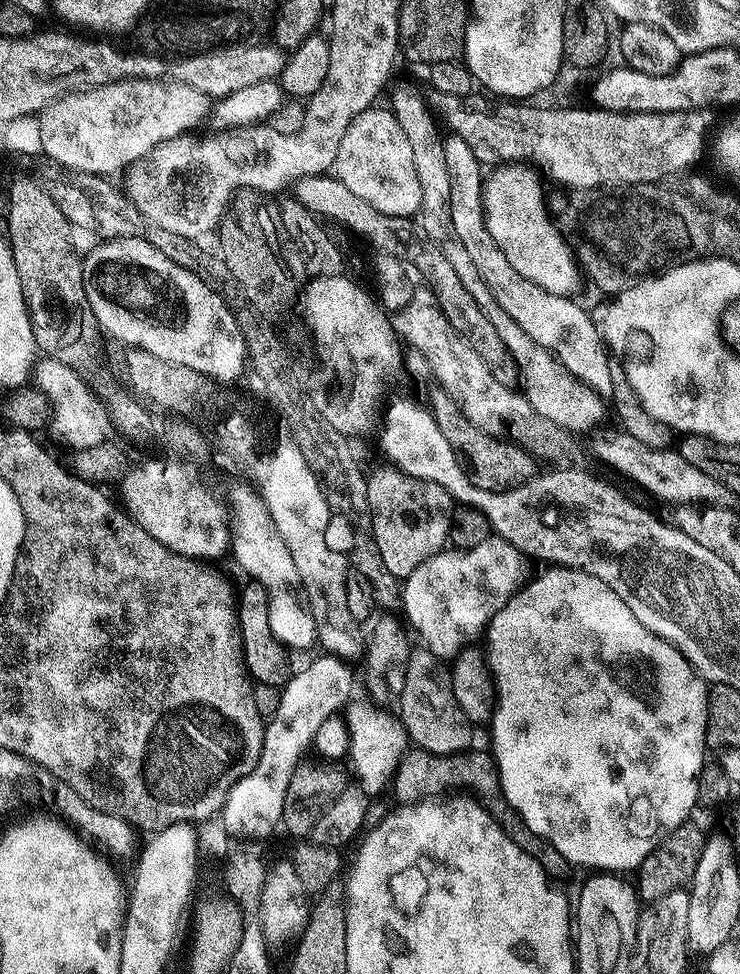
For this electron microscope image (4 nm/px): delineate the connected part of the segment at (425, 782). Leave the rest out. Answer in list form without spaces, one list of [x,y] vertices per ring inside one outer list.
[[[414,750],[405,757],[404,761],[401,761],[398,772],[401,777],[403,775],[416,776],[417,782],[424,787],[423,795],[428,798],[439,797],[439,792],[452,792],[455,788],[465,788],[468,791],[465,793],[475,797],[481,807],[503,826],[505,834],[519,848],[530,853],[547,870],[549,877],[557,878],[556,876],[566,875],[570,871],[568,859],[562,854],[558,854],[558,850],[554,850],[554,846],[550,842],[546,842],[541,836],[531,832],[526,826],[526,822],[518,814],[518,810],[514,810],[514,806],[508,804],[508,799],[502,790],[500,773],[496,770],[496,761],[485,751],[484,753],[480,751],[473,750],[458,756],[439,756],[433,752]]]

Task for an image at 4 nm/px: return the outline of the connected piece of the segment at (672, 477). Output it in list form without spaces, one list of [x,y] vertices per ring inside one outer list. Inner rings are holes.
[[[623,432],[617,434],[608,446],[610,450],[608,462],[614,469],[656,497],[666,502],[674,502],[673,504],[678,506],[694,506],[712,500],[710,499],[712,496],[710,487],[715,487],[715,481],[709,475],[703,474],[702,470],[698,470],[696,466],[687,462],[677,449],[671,447],[656,448]]]

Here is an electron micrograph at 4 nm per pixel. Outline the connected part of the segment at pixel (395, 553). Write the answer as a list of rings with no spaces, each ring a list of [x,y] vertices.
[[[395,466],[387,467],[372,468],[367,477],[370,531],[386,570],[407,578],[422,562],[445,551],[444,543],[454,532],[454,501],[442,486],[408,476]]]

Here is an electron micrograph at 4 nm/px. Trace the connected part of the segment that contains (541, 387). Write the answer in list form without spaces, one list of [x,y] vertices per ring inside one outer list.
[[[494,298],[483,303],[484,313],[494,322],[498,330],[498,338],[510,351],[516,361],[519,383],[524,383],[522,395],[527,399],[538,414],[565,428],[573,434],[588,432],[604,416],[605,401],[596,393],[589,384],[584,384],[580,379],[560,364],[559,360],[547,348],[538,346],[533,340],[506,314],[506,310]]]

